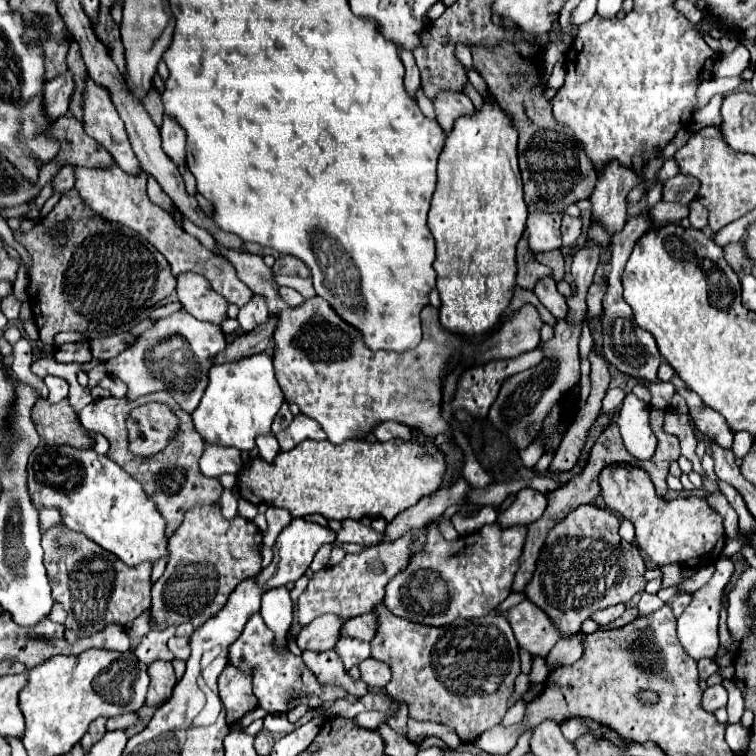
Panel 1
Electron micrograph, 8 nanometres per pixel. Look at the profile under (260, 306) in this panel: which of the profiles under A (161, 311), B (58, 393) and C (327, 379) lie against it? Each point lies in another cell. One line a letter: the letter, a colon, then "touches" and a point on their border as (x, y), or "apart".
A: apart
B: apart
C: touches (266, 301)

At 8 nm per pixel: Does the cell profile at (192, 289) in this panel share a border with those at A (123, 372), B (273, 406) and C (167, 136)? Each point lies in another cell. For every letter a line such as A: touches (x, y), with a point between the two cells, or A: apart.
A: touches (199, 318)
B: apart
C: apart

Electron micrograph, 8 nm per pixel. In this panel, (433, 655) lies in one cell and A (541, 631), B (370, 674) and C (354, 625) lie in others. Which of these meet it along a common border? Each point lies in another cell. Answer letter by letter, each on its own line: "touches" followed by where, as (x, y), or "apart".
A: touches (512, 631)
B: touches (388, 666)
C: touches (378, 626)

